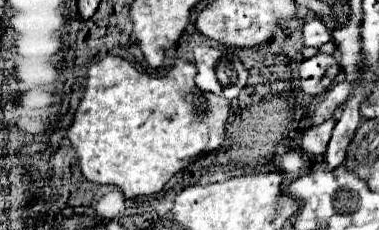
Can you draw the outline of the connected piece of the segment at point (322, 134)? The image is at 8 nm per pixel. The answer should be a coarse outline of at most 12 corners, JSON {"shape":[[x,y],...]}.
{"shape":[[334,119],[310,127],[302,135],[300,151],[324,155]]}

